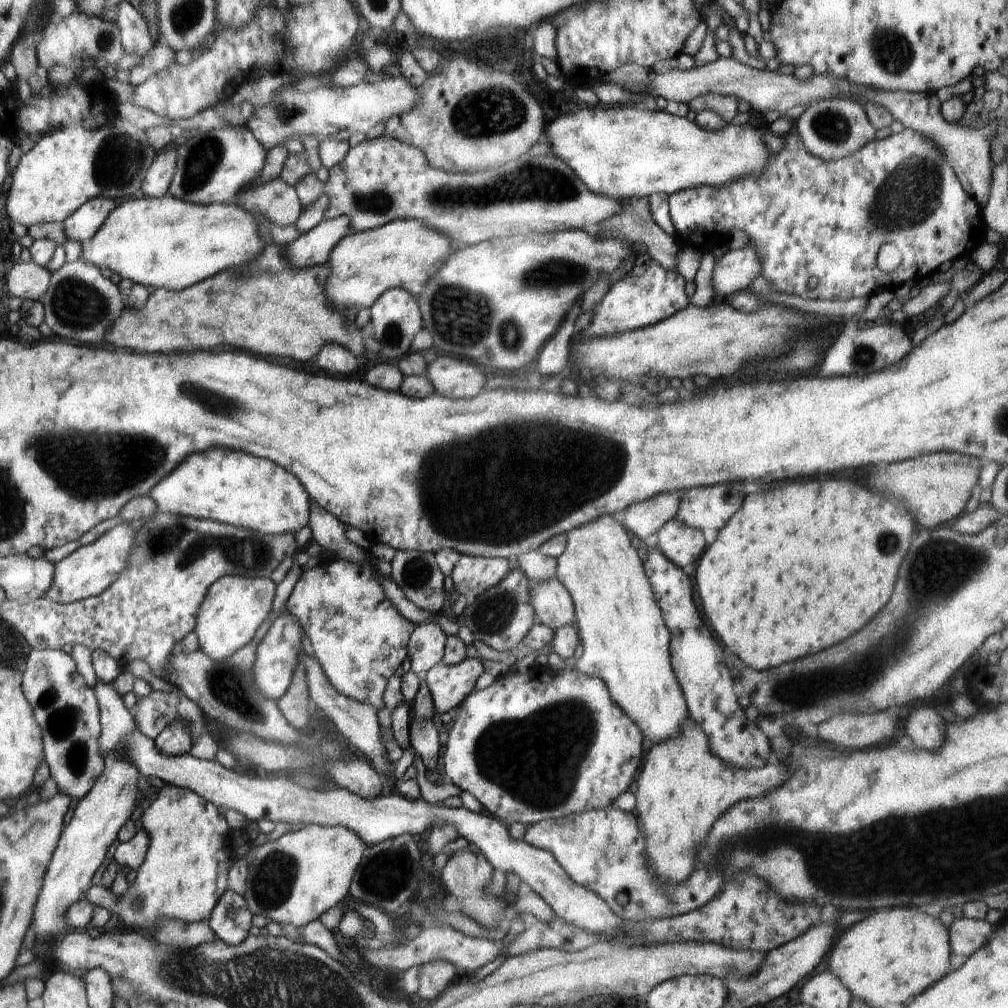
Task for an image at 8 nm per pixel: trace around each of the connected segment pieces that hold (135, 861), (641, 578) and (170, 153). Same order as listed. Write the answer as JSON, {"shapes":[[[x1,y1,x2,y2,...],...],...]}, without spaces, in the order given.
{"shapes":[[[144,828,136,831,136,836,124,842,124,844,117,844,114,852,111,854,113,860,124,870,138,870,143,866,147,858,148,843,150,837]],[[602,515,573,528,567,532,564,552,556,559,556,577,573,600,584,650,574,669,604,680,611,700,636,722,643,738,655,745,676,736,689,714,672,670,670,632,638,550,630,541,618,515]],[[170,145,162,148,156,155,146,180,142,182,140,195,150,198,166,195,174,172,176,172,176,150,174,150,174,146]]]}

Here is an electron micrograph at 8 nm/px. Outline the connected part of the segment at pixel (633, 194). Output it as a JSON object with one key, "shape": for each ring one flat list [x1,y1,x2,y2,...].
{"shape":[[612,104,580,109,572,113,572,118,556,118,556,122,546,128,546,136,552,148,550,154,568,164,568,168,572,168,572,172,576,173,592,194,621,201,649,197,654,193,671,195,680,190,702,186,722,188,748,174,760,174,771,154,762,140,765,131,765,127,727,123,722,130,710,132,700,128,692,115,679,117,659,108,649,111,636,109,629,104]]}

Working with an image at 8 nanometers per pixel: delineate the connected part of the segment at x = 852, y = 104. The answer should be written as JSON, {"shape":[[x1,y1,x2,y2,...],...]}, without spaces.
{"shape":[[839,98,811,102,800,117,793,120,793,127,800,134,807,151,826,162,836,162,844,156,852,156,854,152,858,152,865,144,874,140,876,133,864,107,860,106,858,101]]}

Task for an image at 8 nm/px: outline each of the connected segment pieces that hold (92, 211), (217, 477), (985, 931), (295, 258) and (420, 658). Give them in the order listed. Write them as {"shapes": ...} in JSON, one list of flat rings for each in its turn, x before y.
{"shapes":[[[99,196,90,203,83,204,74,215,70,215,64,223,67,240,80,241,83,245,107,222,108,214,116,208,115,199]],[[220,448,187,456,149,495,158,505,157,512,226,523,260,534,295,534,308,524,312,501,296,476,274,462]],[[968,917,954,919,949,926,950,932,950,952,954,956,972,956,979,947,988,943,994,936,996,926,988,921,979,921]],[[348,216,326,219,283,246,283,254,296,268,324,265,340,240,352,232]],[[433,622,416,625,407,646,411,670,423,677,435,664,440,663,446,640,446,633]]]}

